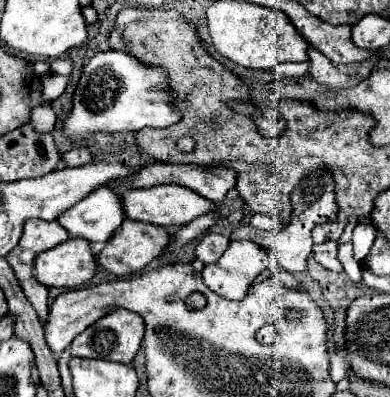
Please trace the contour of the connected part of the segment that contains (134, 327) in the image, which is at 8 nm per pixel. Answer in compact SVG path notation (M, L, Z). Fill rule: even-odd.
M116 309L110 315L104 315L102 319L98 319L86 331L82 331L70 343L70 355L82 357L82 359L106 359L106 361L118 361L118 363L132 363L140 349L142 337L144 337L142 317L126 309Z

